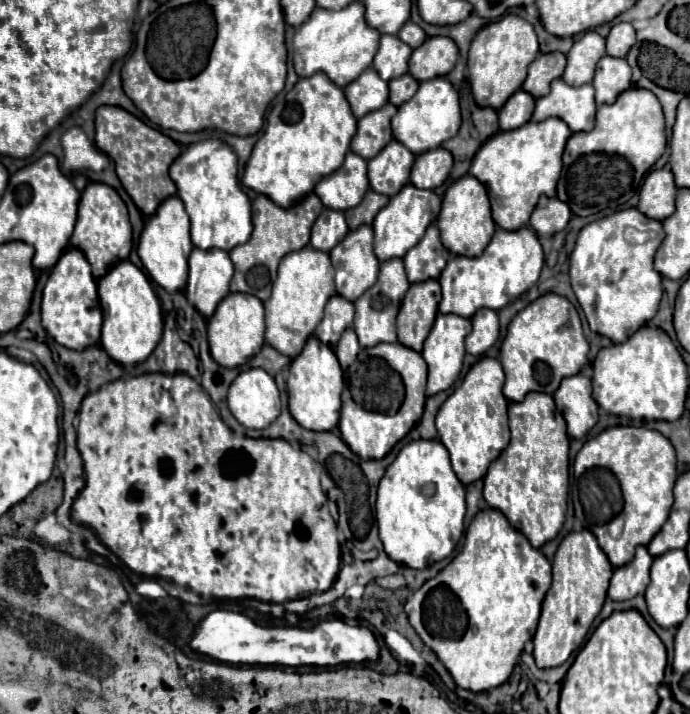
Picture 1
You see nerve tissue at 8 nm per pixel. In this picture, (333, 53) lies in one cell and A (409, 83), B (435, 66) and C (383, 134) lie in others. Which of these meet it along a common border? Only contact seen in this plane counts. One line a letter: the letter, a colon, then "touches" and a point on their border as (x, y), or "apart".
A: apart
B: apart
C: apart

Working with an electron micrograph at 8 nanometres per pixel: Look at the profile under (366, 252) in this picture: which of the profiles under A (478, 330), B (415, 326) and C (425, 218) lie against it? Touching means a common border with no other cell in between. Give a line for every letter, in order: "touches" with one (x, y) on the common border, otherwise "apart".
A: apart
B: apart
C: touches (373, 243)

